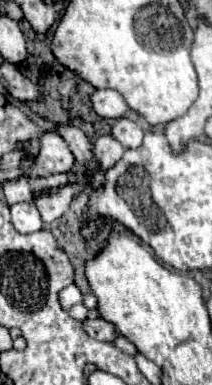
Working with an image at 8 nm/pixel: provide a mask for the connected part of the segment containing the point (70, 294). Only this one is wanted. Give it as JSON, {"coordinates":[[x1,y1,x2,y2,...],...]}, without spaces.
{"coordinates":[[71,284,71,286,67,286,65,290,61,290,59,300,61,300,61,306,63,306,65,310,69,310,73,304,79,304,79,302,83,300,83,294,79,292,77,284]]}

